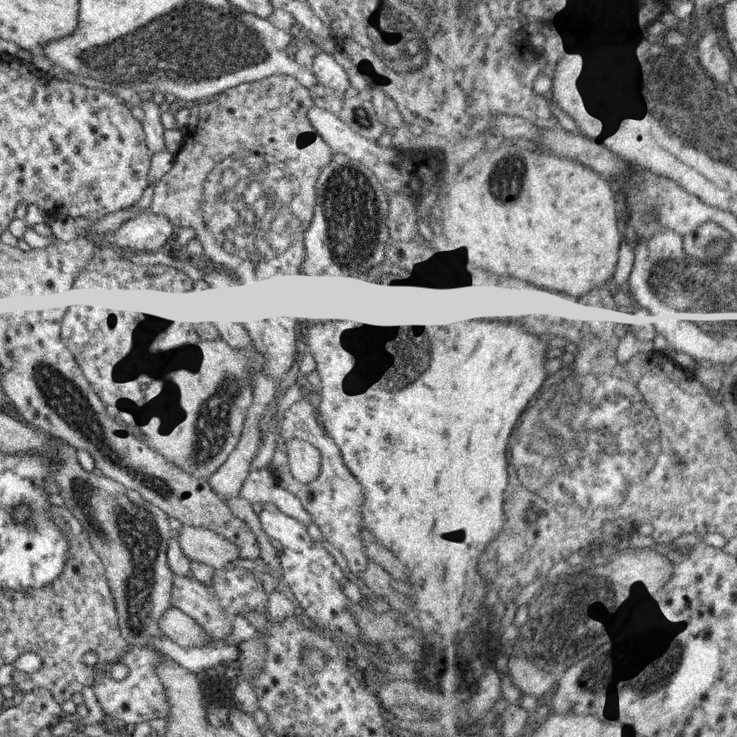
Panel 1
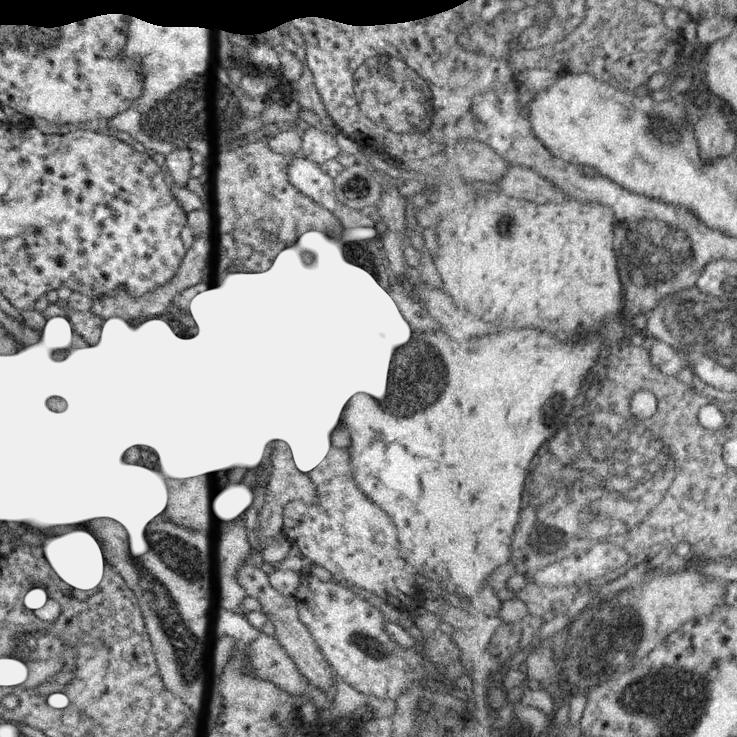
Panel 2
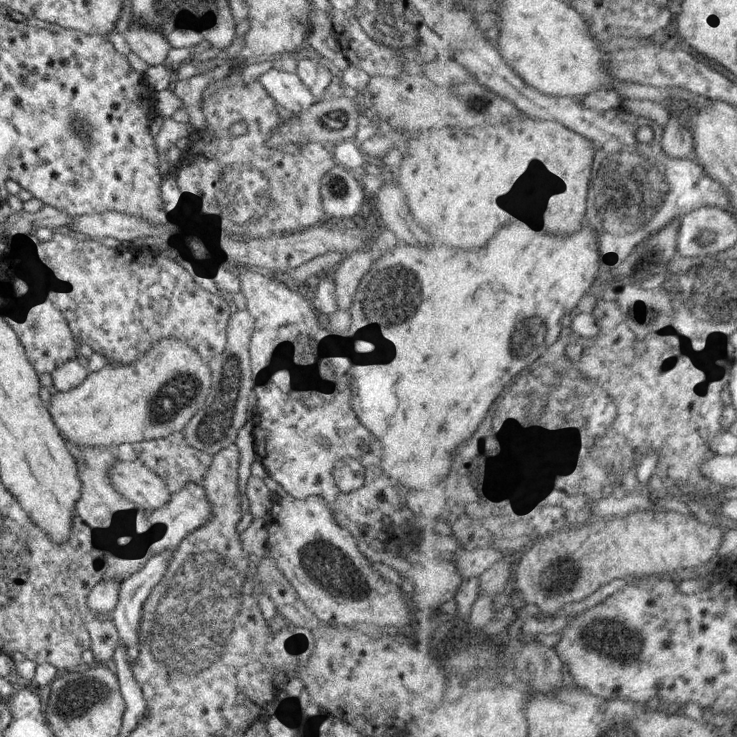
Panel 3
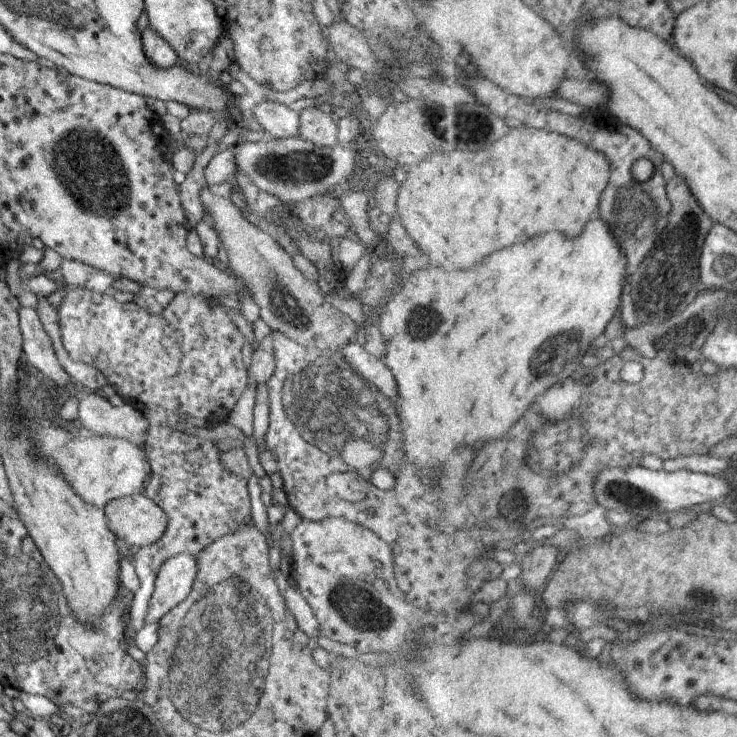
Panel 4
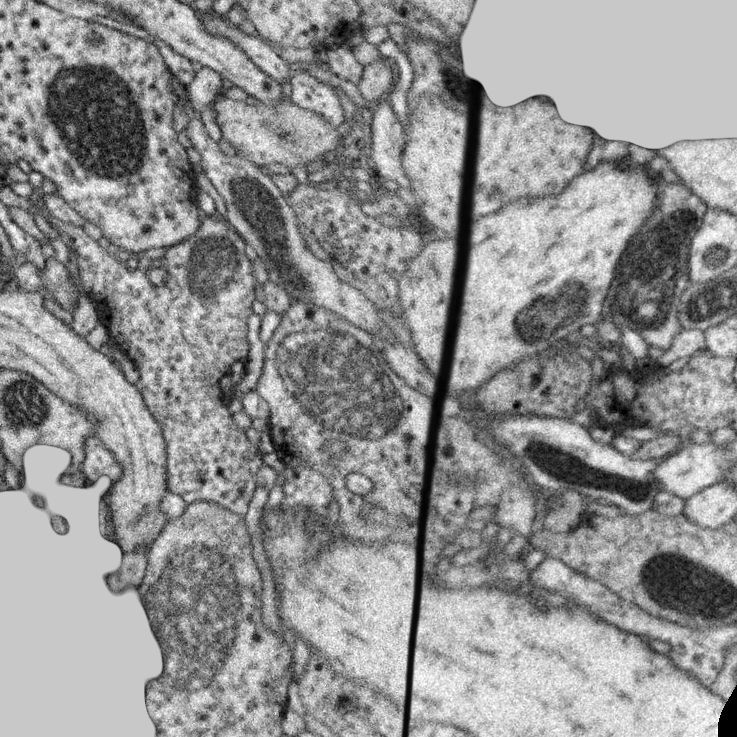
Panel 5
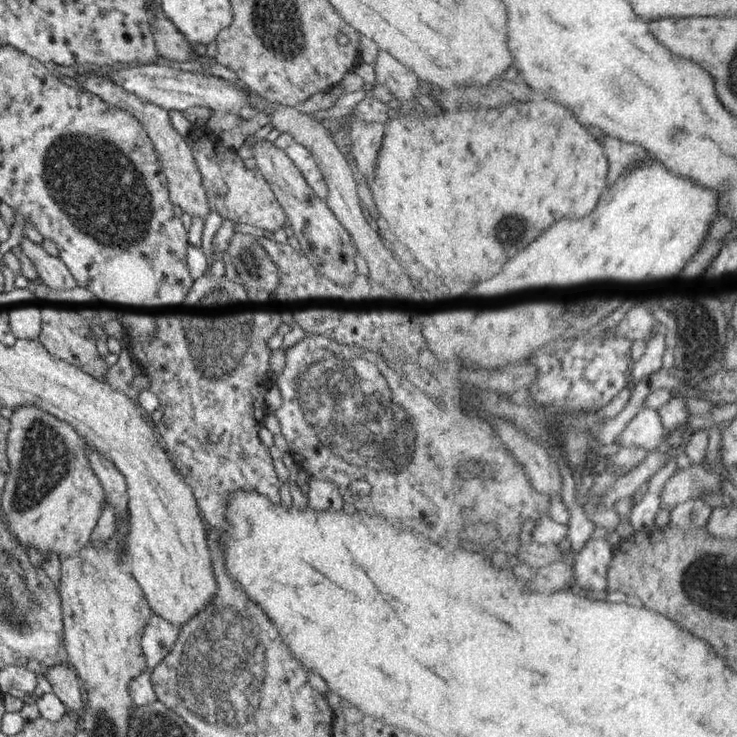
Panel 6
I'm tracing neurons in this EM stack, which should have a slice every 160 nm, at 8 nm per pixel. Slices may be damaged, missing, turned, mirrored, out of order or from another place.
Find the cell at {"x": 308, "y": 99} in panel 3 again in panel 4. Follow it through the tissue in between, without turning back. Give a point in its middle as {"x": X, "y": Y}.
{"x": 278, "y": 121}

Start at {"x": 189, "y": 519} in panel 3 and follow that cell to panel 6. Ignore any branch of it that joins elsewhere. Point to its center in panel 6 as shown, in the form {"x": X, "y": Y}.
{"x": 157, "y": 640}

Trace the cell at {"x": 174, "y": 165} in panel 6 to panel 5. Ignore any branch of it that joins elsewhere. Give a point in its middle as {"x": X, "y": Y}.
{"x": 255, "y": 208}

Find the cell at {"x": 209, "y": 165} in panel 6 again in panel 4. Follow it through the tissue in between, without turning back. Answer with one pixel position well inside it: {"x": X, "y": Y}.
{"x": 290, "y": 170}

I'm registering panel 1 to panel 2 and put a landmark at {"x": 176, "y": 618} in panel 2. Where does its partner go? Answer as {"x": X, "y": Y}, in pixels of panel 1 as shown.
{"x": 128, "y": 569}

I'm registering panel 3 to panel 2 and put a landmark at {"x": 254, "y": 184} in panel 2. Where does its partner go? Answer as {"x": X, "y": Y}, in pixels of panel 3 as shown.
{"x": 250, "y": 98}

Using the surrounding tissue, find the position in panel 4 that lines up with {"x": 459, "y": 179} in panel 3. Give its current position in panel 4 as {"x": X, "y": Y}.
{"x": 470, "y": 209}

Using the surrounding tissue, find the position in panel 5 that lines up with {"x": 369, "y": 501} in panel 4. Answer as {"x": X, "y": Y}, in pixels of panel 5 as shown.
{"x": 356, "y": 466}

